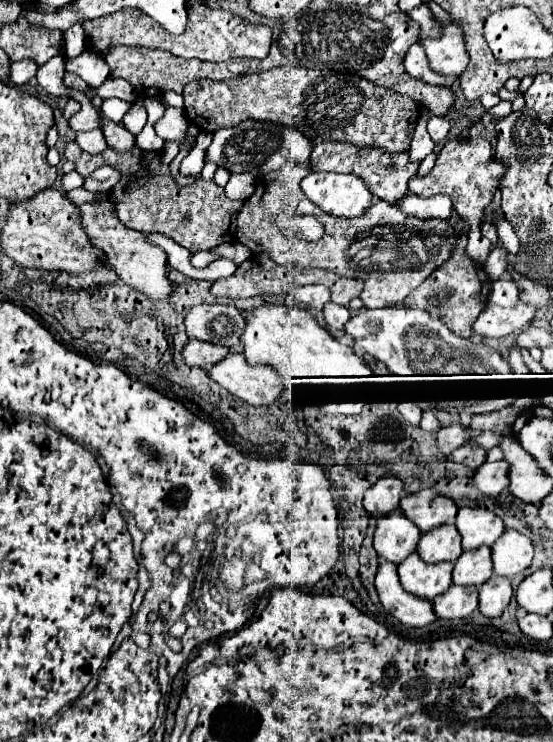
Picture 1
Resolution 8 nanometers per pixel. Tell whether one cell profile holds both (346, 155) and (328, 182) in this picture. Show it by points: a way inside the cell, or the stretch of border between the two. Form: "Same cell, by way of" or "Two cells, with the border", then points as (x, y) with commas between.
Two cells, with the border (312, 171), (342, 174), (354, 173), (365, 181), (375, 199)

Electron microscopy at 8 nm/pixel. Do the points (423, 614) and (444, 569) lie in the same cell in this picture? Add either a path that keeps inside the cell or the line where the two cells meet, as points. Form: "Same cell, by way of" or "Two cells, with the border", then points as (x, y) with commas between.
Two cells, with the border (397, 564), (397, 573), (403, 589), (413, 595), (417, 595), (417, 597), (424, 597), (432, 601)

